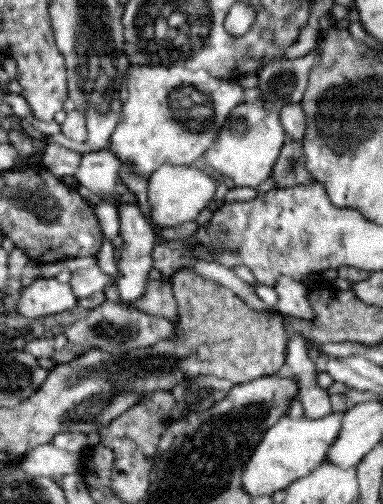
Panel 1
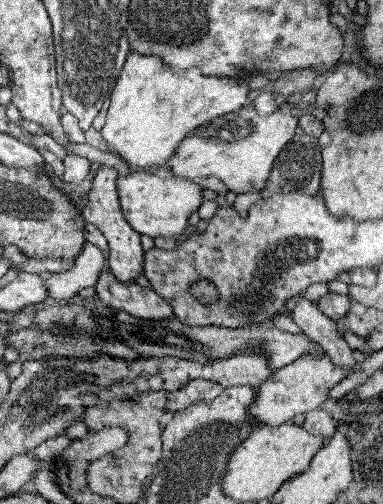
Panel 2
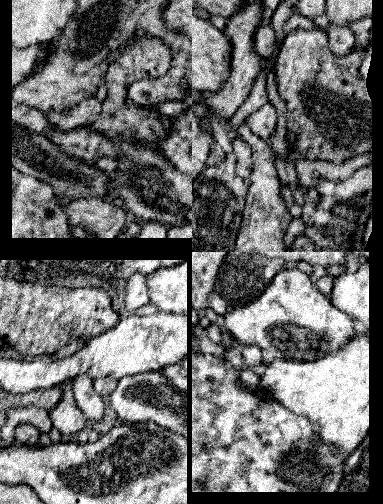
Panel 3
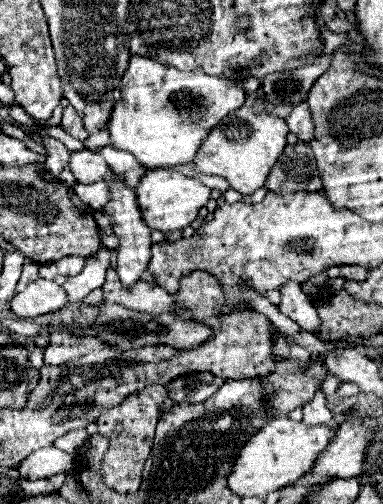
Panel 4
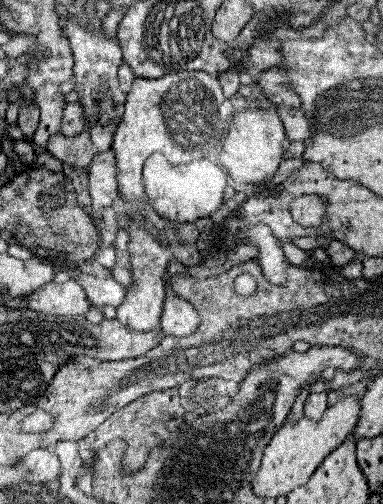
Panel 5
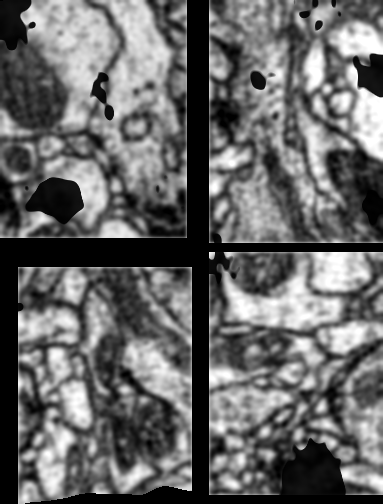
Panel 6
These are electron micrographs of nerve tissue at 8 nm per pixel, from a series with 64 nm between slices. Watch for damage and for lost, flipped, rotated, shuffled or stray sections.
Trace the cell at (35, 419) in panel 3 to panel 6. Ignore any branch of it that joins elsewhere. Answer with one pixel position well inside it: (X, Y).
(220, 62)

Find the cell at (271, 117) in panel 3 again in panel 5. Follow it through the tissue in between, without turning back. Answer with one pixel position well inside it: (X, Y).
(101, 175)

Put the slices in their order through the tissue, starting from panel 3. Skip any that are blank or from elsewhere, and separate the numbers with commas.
3, 2, 4, 1, 6, 5

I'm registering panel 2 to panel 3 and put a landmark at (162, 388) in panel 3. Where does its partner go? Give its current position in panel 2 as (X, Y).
(254, 363)

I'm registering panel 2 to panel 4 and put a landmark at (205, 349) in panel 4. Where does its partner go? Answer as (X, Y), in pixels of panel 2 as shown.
(215, 356)

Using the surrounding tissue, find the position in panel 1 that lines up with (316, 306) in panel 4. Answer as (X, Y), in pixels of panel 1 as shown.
(320, 308)

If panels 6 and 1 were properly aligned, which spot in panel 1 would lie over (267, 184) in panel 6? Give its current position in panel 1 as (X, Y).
(254, 320)

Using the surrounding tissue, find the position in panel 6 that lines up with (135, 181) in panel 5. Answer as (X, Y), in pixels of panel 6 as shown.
(345, 302)

